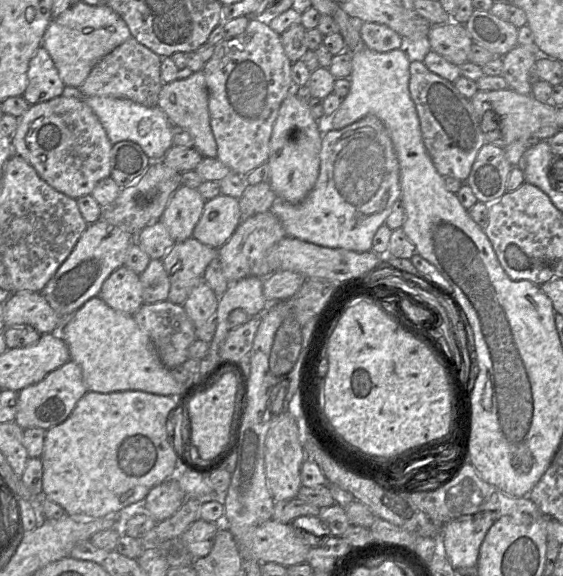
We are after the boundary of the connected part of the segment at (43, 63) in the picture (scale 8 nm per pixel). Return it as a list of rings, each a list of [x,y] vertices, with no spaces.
[[[40,46],[30,60],[27,76],[28,85],[23,97],[30,105],[49,101],[62,95],[65,85],[44,47]]]

